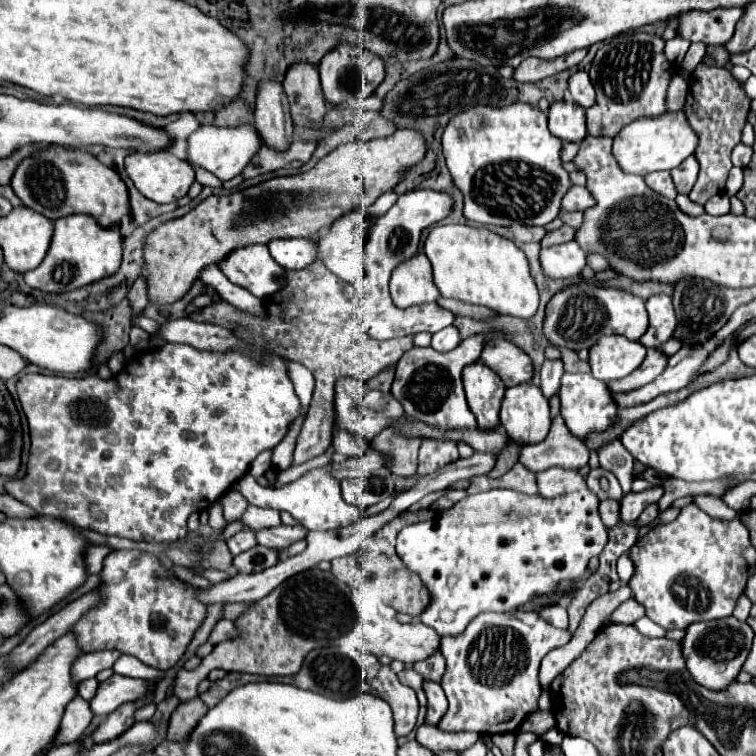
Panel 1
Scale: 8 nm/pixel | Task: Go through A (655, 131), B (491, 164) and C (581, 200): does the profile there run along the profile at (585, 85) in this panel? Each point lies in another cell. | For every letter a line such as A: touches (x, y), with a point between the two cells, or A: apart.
A: apart
B: touches (576, 103)
C: apart

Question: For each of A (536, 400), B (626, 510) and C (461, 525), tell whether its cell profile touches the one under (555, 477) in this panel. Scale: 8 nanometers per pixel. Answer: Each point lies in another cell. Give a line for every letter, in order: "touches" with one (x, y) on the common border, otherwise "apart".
A: apart
B: apart
C: touches (561, 494)

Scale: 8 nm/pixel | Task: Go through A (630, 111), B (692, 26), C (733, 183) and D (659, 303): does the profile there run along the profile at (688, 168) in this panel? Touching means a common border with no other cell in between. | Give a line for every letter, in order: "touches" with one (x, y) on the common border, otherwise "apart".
A: apart
B: apart
C: apart
D: apart

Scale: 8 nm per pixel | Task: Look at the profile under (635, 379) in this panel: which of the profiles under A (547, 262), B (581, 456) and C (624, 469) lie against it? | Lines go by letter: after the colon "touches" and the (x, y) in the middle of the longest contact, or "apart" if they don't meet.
A: apart
B: apart
C: apart

